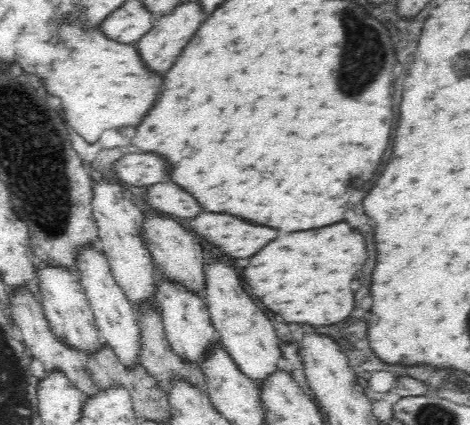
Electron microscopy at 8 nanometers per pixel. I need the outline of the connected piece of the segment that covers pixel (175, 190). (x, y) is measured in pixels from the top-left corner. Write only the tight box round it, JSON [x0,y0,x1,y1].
[145,180,202,218]

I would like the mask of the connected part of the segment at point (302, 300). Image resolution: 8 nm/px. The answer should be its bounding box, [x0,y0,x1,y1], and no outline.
[244,222,368,324]

